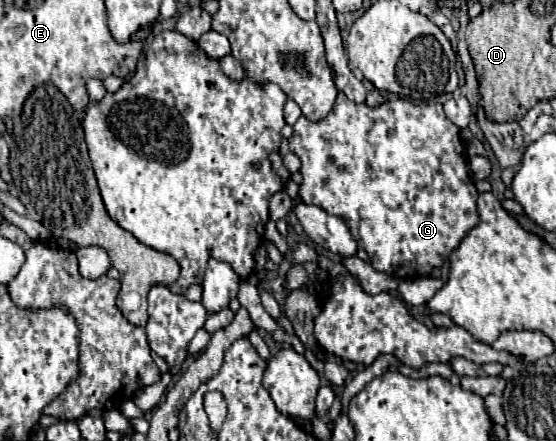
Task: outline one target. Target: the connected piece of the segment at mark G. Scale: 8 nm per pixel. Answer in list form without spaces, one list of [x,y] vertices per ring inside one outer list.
[[[342,92],[336,98],[336,104],[332,108],[332,112],[328,114],[328,118],[320,120],[320,122],[310,122],[308,118],[300,116],[298,122],[294,124],[294,134],[290,136],[290,150],[300,158],[302,162],[302,176],[304,182],[300,186],[300,198],[306,204],[316,204],[320,208],[324,208],[328,214],[340,216],[350,229],[353,238],[356,240],[358,247],[368,252],[370,256],[370,266],[378,272],[386,272],[386,274],[394,274],[398,278],[418,278],[418,276],[428,276],[432,268],[440,268],[444,264],[444,260],[450,256],[452,250],[456,250],[462,242],[462,238],[478,224],[478,210],[476,210],[476,198],[478,198],[478,190],[474,180],[470,178],[468,172],[468,160],[466,160],[466,148],[460,140],[460,128],[454,126],[440,103],[428,103],[424,100],[416,102],[411,98],[395,97],[390,100],[370,108],[366,104],[356,104],[352,100],[348,100]]]

